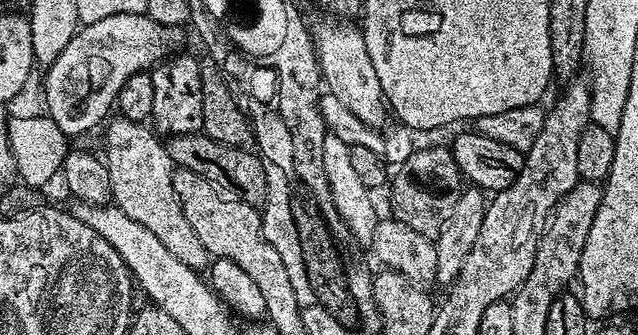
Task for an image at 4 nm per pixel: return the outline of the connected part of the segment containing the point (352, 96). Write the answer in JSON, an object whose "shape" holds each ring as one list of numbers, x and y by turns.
{"shape":[[322,19,313,24,312,38,318,53,318,70,325,90,336,96,341,103,348,105,360,121,369,127,381,128,388,119,388,104,382,93,380,77,372,66,372,57,368,57,366,42,361,30,350,23,337,23,334,19]]}

